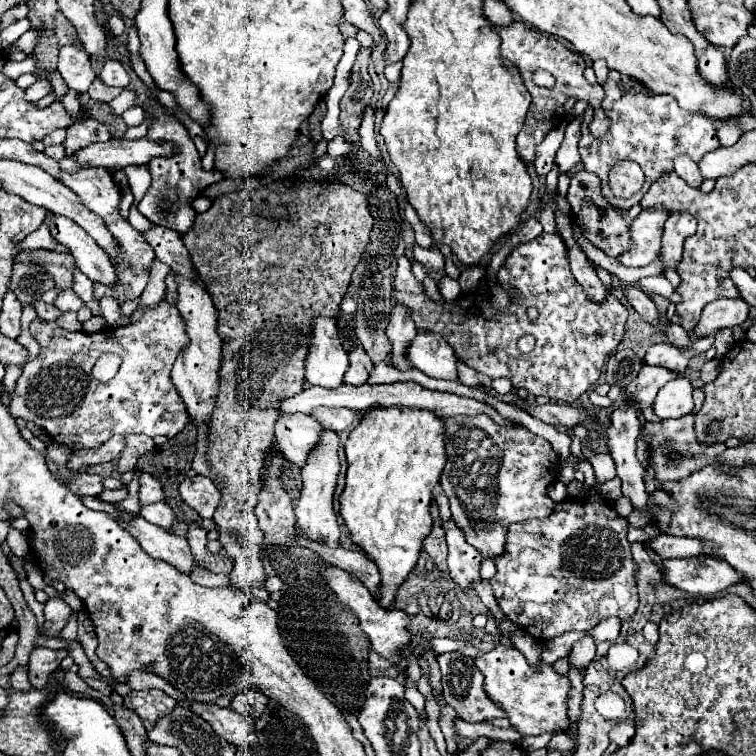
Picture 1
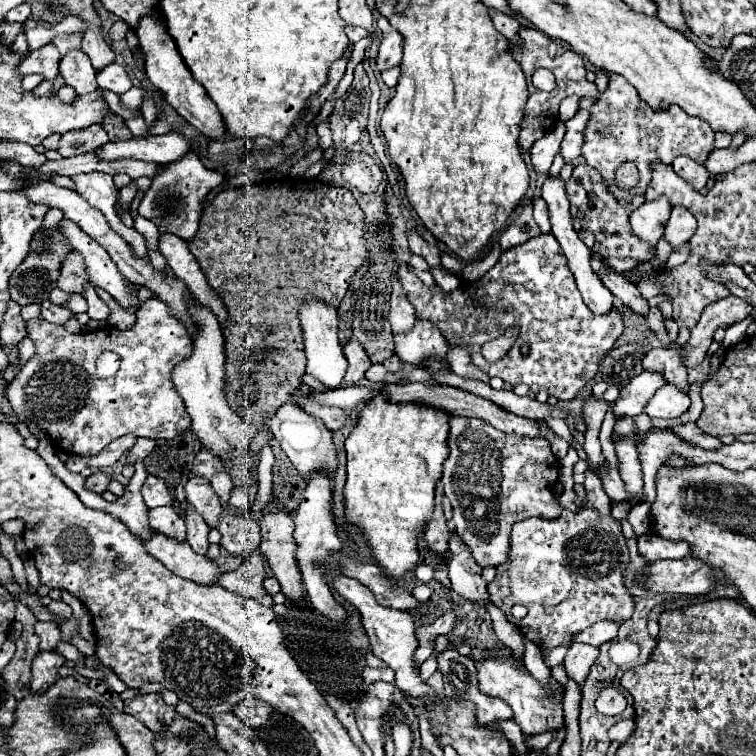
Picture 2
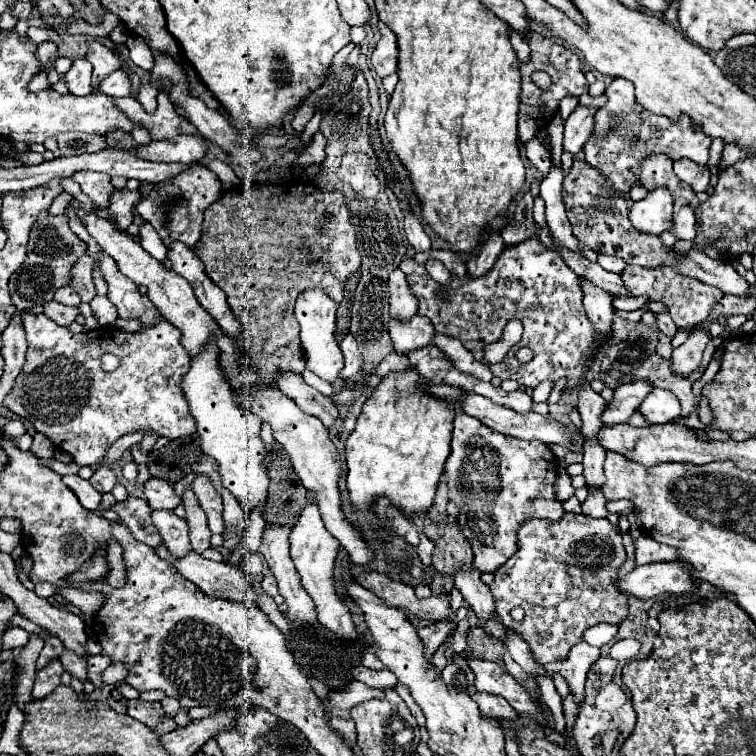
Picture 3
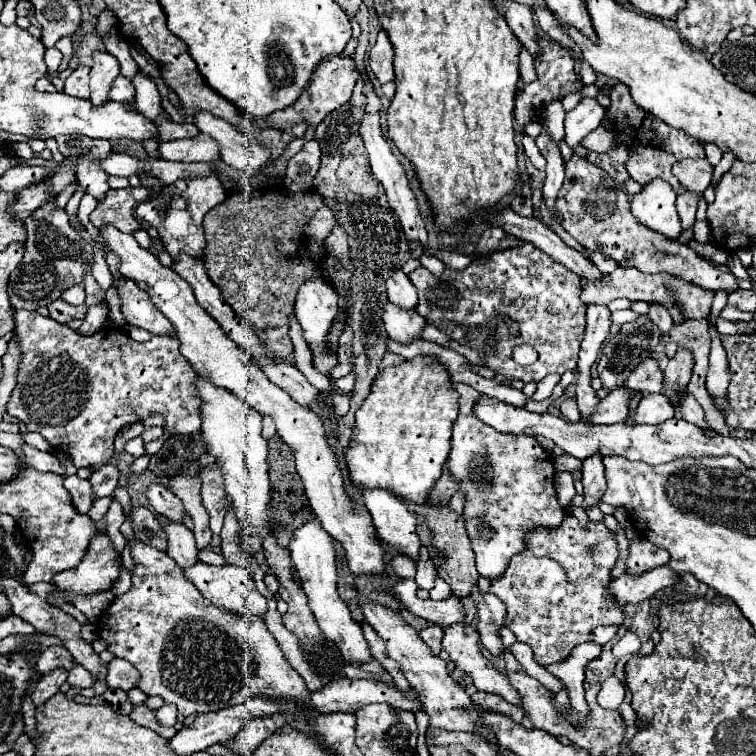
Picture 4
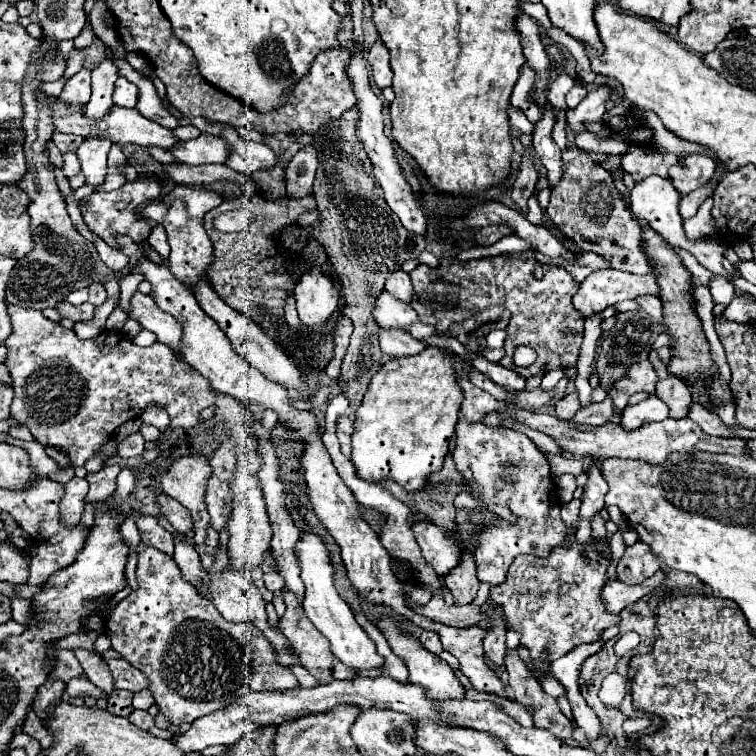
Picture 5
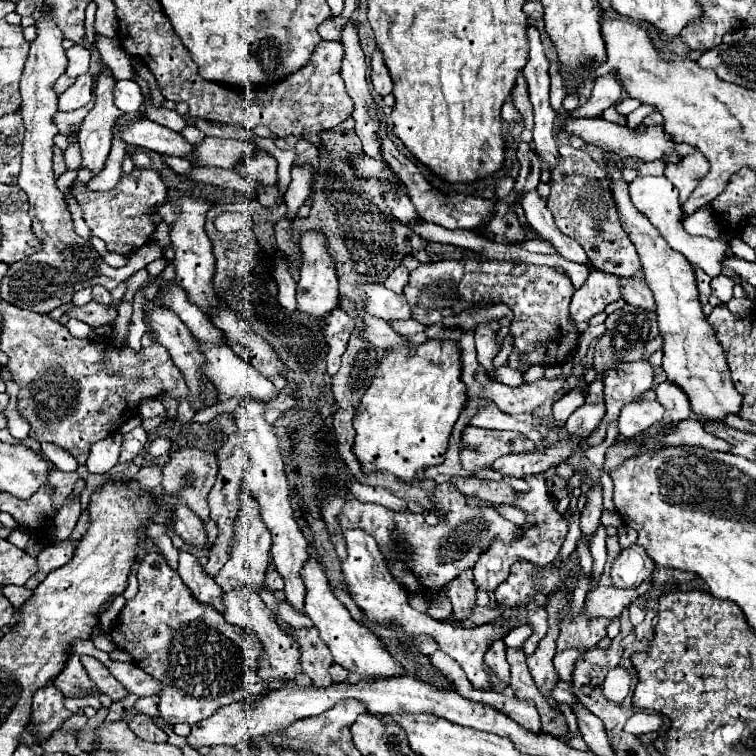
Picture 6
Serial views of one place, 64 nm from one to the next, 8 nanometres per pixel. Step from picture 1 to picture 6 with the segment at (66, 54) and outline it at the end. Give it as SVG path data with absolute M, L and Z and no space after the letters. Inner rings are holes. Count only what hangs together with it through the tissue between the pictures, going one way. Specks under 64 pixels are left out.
M80 74L76 78L76 82L58 96L58 110L76 110L82 108L90 102L90 94L92 94L92 74Z

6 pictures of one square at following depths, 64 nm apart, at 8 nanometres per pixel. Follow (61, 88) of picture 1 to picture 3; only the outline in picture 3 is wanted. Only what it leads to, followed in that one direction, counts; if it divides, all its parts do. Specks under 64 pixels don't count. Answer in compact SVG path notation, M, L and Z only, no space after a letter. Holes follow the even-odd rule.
M44 42L44 44L38 46L38 50L36 50L36 60L38 60L40 70L50 72L56 58L58 58L58 46L56 46L54 42Z

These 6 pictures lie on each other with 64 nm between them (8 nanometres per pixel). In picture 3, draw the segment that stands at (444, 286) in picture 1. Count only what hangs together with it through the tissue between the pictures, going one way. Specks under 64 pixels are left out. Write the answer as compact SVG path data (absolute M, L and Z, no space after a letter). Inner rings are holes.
M428 260L428 262L426 262L426 270L428 270L428 274L430 274L438 284L448 286L448 284L452 282L452 274L450 274L450 272L444 268L444 264L438 262L438 260Z

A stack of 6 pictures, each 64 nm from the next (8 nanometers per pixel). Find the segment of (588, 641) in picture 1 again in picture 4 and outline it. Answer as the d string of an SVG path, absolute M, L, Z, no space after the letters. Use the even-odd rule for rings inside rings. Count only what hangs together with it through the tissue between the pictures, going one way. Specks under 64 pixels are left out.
M584 642L584 644L578 644L576 648L572 648L572 652L566 660L546 666L546 670L550 674L554 674L558 680L562 680L562 684L566 686L568 696L570 696L570 706L576 710L580 720L584 720L584 716L588 714L588 706L584 700L584 686L582 686L584 672L586 672L588 662L592 662L594 658L600 656L600 650L602 648L598 644Z

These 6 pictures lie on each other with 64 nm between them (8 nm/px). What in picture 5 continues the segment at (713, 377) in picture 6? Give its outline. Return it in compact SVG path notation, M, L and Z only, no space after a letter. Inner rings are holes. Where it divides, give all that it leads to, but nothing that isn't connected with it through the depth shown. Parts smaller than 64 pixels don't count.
M644 226L642 238L644 238L644 250L658 274L660 300L664 304L664 326L674 336L674 342L672 342L674 356L672 356L672 362L668 364L668 372L682 376L684 380L688 380L688 384L694 382L702 372L704 382L708 382L708 376L714 374L714 368L712 368L712 360L710 360L710 346L706 344L706 336L704 336L700 318L694 314L694 306L692 306L694 298L692 298L692 286L690 286L690 278L688 278L690 272L682 266L682 260L674 254L674 250L668 246L668 242L664 238L660 238L656 232L652 232L652 228Z

